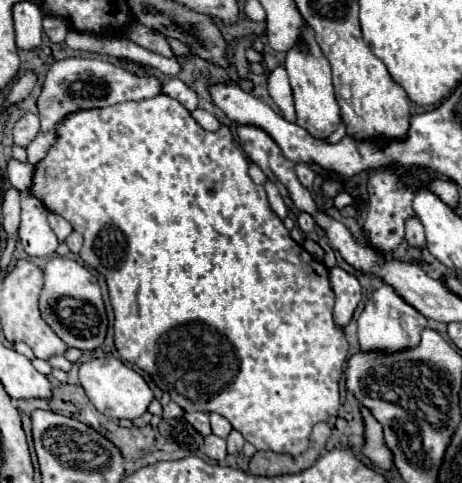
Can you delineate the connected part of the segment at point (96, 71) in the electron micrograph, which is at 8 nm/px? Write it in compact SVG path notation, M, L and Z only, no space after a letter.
M65 58L57 60L49 66L43 88L37 100L39 118L41 118L41 132L37 138L27 146L29 164L37 164L45 158L49 148L57 142L57 124L65 120L65 116L89 110L89 108L105 108L125 100L145 100L153 98L161 92L161 82L155 76L137 76L121 66L115 66L107 60L85 60L85 58Z

